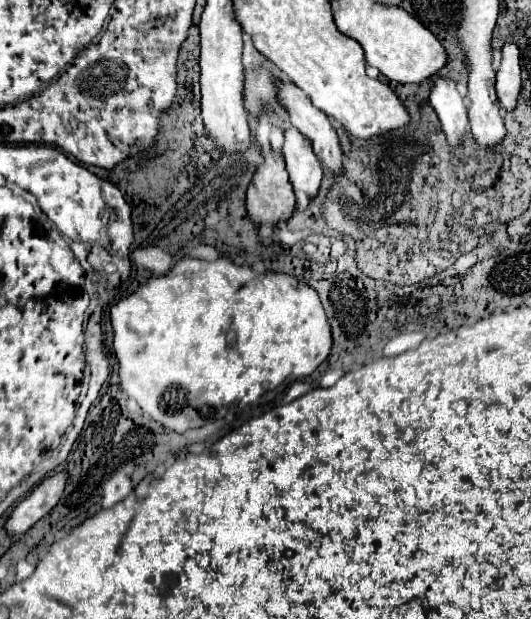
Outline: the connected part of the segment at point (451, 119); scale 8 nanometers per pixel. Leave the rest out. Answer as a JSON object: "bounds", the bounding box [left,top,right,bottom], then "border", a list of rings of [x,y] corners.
{"bounds":[430,78,468,146],"border":[[[434,78],[434,84],[430,88],[430,104],[436,110],[442,130],[450,142],[450,146],[458,146],[462,134],[468,126],[466,106],[456,90],[456,82],[450,78]]]}

